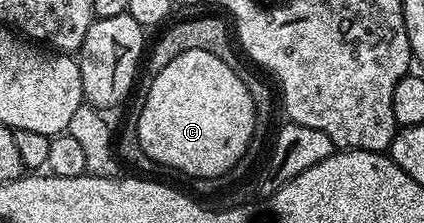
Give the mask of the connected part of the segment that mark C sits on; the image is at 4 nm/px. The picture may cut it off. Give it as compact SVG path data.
M183 52L183 56L175 56L155 80L151 80L151 88L140 103L135 123L138 126L139 144L146 153L148 161L161 166L170 166L190 179L199 177L218 177L228 173L247 152L251 140L257 113L253 107L253 97L247 88L244 77L238 71L223 64L219 56L211 56L211 52Z

